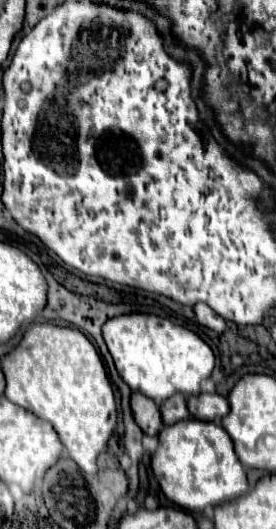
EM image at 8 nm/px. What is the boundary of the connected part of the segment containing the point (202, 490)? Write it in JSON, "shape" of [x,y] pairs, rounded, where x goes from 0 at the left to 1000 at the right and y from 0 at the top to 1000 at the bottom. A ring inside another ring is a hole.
{"shape":[[[645,796],[638,803],[594,803],[572,819],[572,845],[551,856],[551,894],[587,924],[587,932],[638,955],[652,955],[674,966],[739,966],[739,958],[775,958],[812,947],[841,947],[899,928],[891,894],[877,875],[862,871],[848,856],[841,830],[826,819],[775,796]]]}

